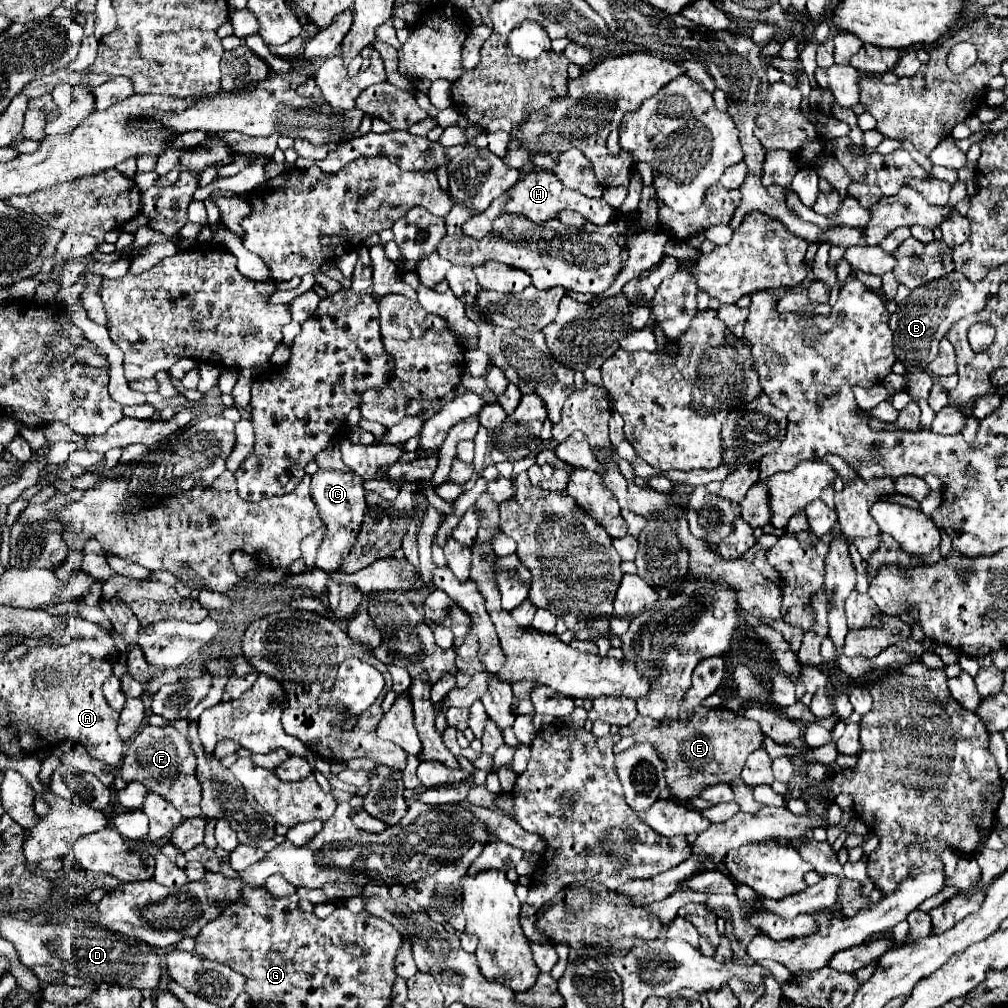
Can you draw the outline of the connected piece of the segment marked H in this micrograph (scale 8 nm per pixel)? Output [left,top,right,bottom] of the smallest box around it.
[463,171,615,241]

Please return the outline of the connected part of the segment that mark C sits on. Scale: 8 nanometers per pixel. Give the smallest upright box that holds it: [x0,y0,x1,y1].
[311,469,365,571]

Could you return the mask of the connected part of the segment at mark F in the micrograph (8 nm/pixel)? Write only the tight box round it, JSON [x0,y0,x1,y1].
[121,725,201,817]

